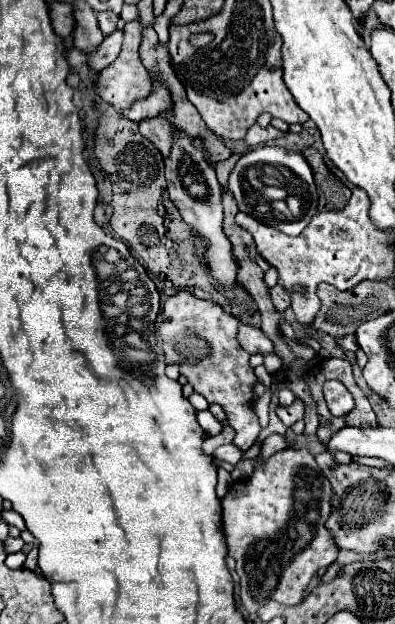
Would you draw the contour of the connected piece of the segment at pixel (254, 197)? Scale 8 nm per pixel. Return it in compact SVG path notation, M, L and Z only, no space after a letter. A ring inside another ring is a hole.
M261 146L241 156L229 174L229 184L241 212L289 236L299 236L317 212L317 188L309 162L303 154L281 146Z

